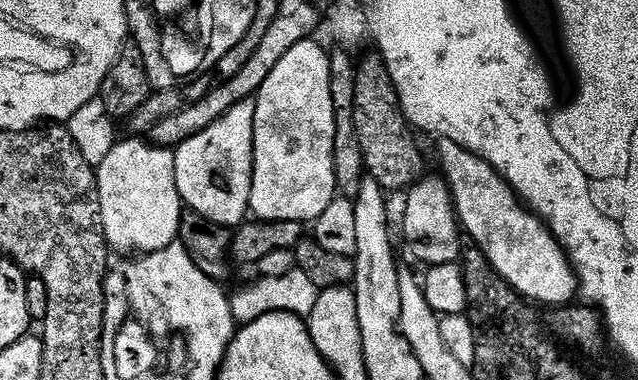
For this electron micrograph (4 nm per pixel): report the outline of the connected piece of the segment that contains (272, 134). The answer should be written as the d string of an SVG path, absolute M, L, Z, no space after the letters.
M310 38L300 40L272 64L272 72L264 76L264 84L260 84L257 94L254 95L254 115L252 116L252 184L250 185L249 213L257 221L272 222L282 220L294 220L306 224L318 218L324 208L336 196L334 188L334 169L332 168L332 136L334 135L334 109L332 108L332 92L330 91L330 60L327 51L321 50Z

